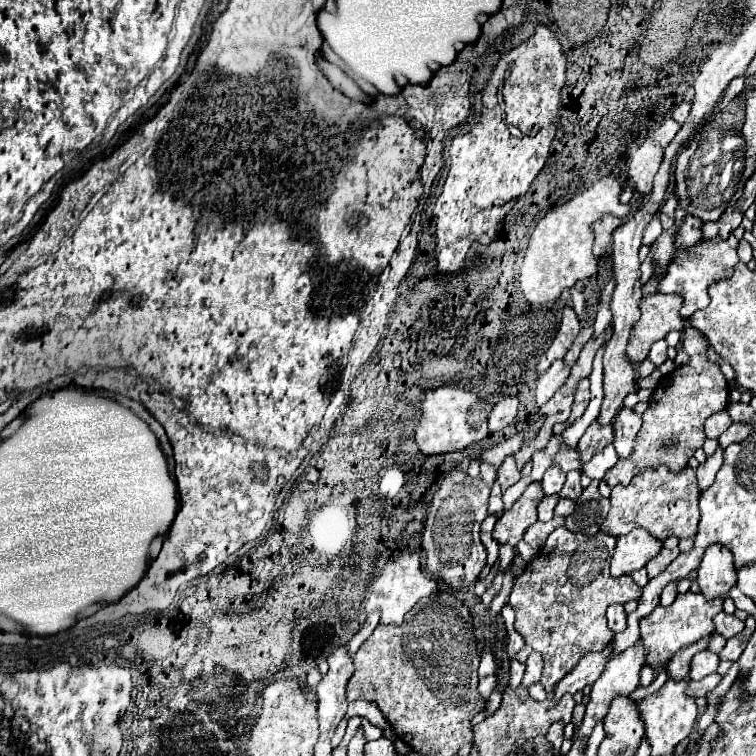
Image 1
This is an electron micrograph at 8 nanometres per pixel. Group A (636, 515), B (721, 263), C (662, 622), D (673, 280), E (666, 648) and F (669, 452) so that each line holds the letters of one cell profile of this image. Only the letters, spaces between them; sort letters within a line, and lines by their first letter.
A
B D
C E
F

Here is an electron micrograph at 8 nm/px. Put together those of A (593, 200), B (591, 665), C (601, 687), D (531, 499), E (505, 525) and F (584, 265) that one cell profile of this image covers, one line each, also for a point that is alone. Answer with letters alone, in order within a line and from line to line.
A F
B
C
D E

